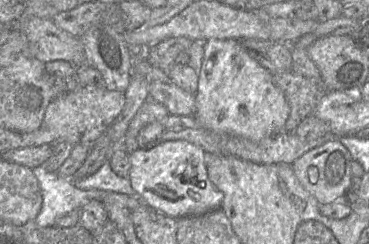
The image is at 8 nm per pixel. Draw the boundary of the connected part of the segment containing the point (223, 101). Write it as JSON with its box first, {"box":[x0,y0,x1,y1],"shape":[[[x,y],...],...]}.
{"box":[194,39,290,142],"shape":[[[209,39],[203,42],[204,45],[204,56],[202,59],[202,65],[200,69],[200,73],[198,75],[198,88],[196,92],[195,105],[196,110],[194,114],[194,118],[198,121],[198,123],[204,128],[223,135],[235,135],[238,137],[242,137],[244,139],[248,139],[254,142],[261,142],[266,139],[271,139],[275,135],[283,132],[285,130],[286,121],[290,114],[290,107],[286,100],[286,97],[283,91],[275,82],[275,76],[262,65],[260,65],[254,58],[250,56],[247,50],[243,47],[240,40],[237,39]]]}

